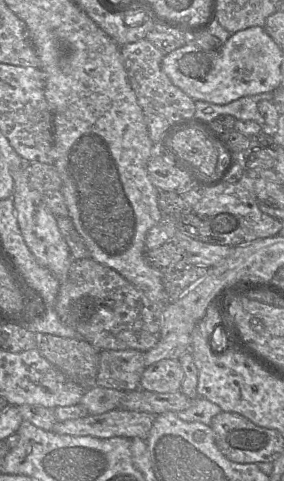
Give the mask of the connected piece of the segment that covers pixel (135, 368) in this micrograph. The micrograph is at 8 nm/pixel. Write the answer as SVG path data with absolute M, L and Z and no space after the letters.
M135 349L100 351L96 384L123 392L139 389L146 368L144 353Z

